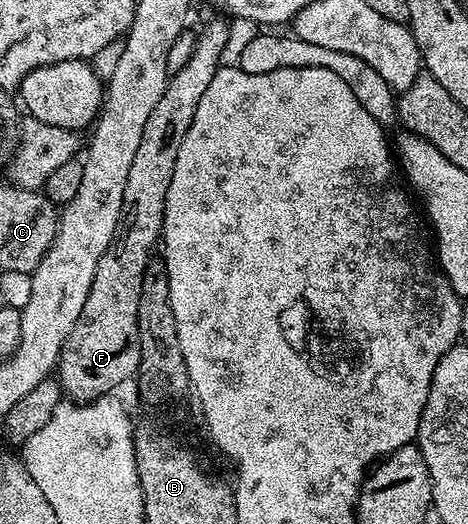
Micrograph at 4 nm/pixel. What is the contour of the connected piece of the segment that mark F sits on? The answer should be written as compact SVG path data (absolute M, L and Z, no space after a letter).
M226 19L211 20L195 37L195 49L185 66L170 73L161 102L149 114L145 131L137 145L137 155L129 166L129 178L125 178L123 215L113 242L105 250L97 270L93 274L93 286L89 286L89 298L81 306L81 318L73 326L65 342L57 365L60 389L67 392L72 401L86 402L114 393L118 384L134 377L141 362L141 342L137 338L137 306L141 302L141 278L153 259L153 253L161 240L163 211L169 194L169 182L173 182L173 166L177 162L177 150L181 150L181 138L197 114L197 102L201 102L209 82L223 64L225 41L229 39L229 23Z

